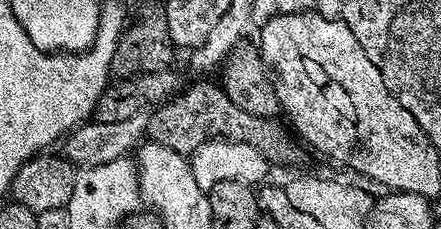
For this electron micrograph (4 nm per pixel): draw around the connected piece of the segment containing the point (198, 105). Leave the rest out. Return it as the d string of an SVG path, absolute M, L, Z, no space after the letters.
M203 80L192 93L168 99L167 103L147 117L147 137L185 156L191 155L193 150L197 150L209 138L229 138L258 148L258 152L262 152L262 156L270 164L276 165L277 162L280 166L296 166L304 158L305 147L287 129L284 131L279 126L279 121L244 112L242 108L238 108L238 104L234 104L234 100L230 100L223 86L215 81L212 83L210 80Z

